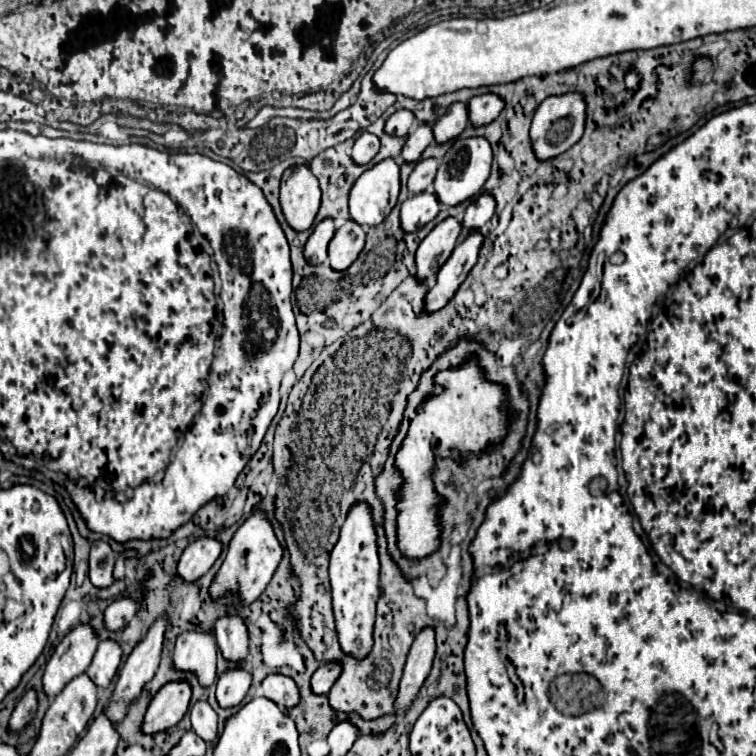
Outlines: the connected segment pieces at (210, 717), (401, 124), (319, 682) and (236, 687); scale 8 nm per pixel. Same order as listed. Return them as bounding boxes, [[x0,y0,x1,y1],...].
[[190,701,218,743],[384,109,416,137],[310,663,340,695],[216,669,250,709]]

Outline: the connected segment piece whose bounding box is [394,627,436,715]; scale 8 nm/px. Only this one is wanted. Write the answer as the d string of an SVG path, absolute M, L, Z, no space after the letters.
M426 627L414 639L414 645L408 653L404 675L402 675L400 689L398 689L398 697L396 697L396 703L394 703L396 715L400 715L404 709L408 709L412 705L412 701L416 699L420 687L424 685L424 681L430 673L430 667L432 667L432 661L434 661L434 651L436 651L434 629Z

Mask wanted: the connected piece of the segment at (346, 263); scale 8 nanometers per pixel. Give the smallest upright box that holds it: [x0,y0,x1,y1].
[328,221,366,271]

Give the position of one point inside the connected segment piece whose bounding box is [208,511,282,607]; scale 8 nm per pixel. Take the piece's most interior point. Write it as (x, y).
(253, 554)

